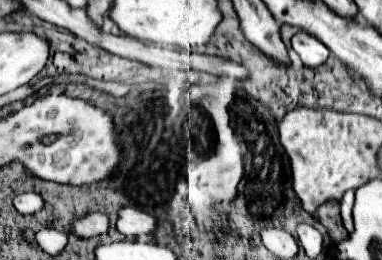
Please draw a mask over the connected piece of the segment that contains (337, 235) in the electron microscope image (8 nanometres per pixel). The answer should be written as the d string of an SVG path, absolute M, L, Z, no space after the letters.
M327 201L323 203L317 211L315 211L315 217L329 229L329 235L333 241L341 241L347 237L347 229L343 227L343 221L341 221L341 213L339 213L339 201Z

